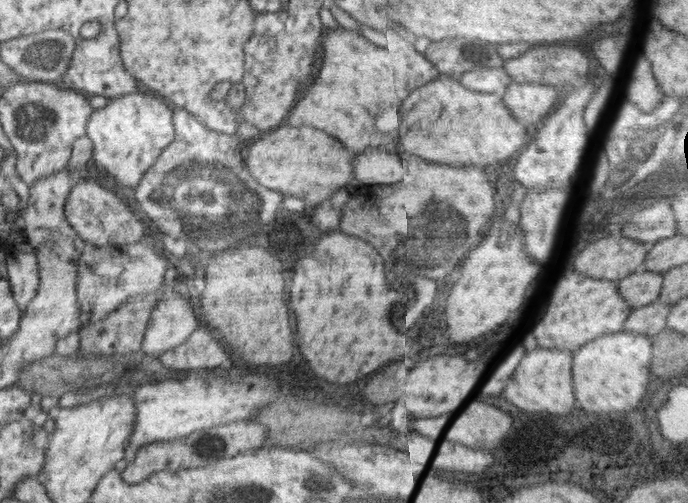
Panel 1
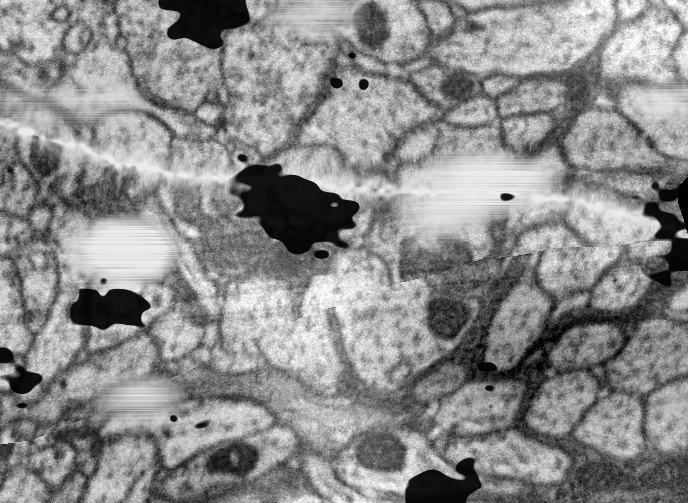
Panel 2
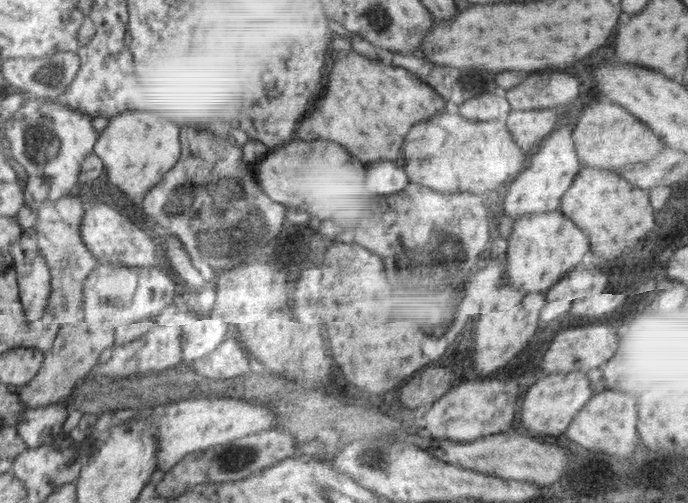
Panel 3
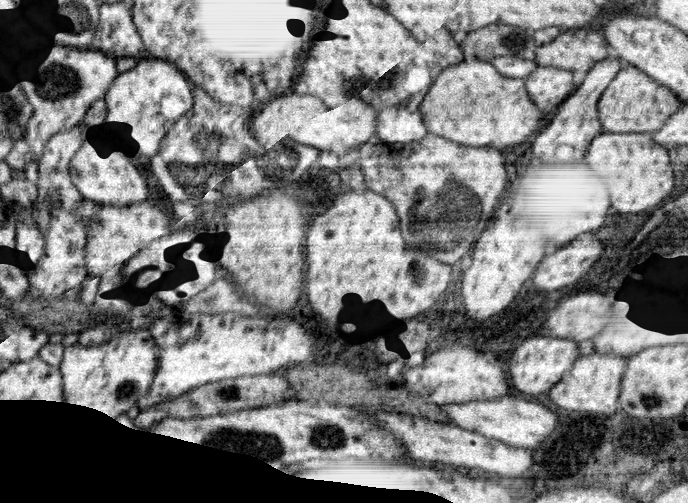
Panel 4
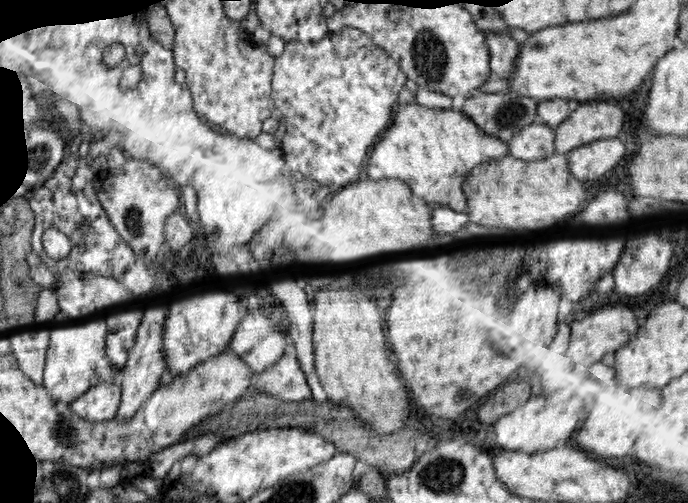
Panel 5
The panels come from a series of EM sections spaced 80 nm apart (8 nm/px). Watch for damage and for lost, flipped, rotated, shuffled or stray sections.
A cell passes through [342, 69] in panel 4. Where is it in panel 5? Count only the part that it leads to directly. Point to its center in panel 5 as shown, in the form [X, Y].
[430, 151]

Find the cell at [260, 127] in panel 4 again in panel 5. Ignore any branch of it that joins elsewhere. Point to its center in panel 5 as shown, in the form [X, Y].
[384, 219]

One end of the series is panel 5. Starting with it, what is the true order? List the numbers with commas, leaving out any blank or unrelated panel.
5, 2, 3, 1, 4

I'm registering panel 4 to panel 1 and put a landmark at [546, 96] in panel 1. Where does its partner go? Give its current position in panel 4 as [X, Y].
[569, 84]

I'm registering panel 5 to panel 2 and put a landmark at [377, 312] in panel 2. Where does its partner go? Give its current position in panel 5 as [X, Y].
[434, 338]

